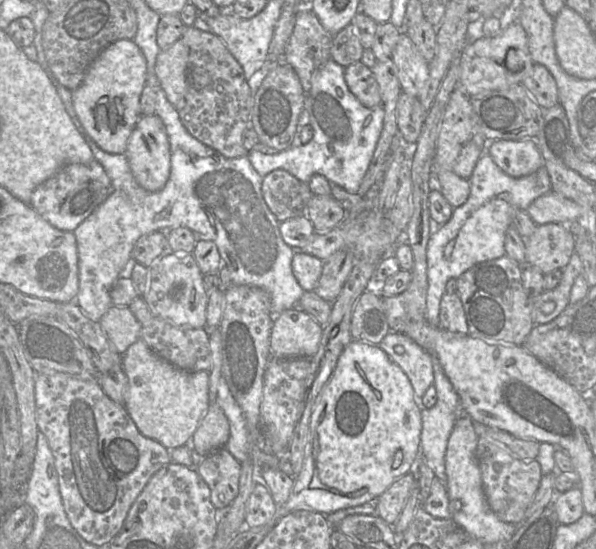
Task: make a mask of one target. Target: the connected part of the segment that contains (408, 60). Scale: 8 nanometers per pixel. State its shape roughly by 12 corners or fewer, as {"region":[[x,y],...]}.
{"region":[[402,32],[391,59],[401,90],[425,103],[429,63]]}

